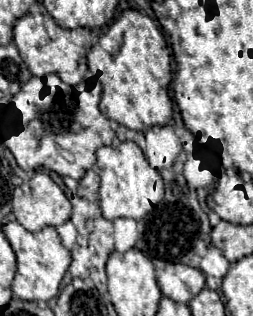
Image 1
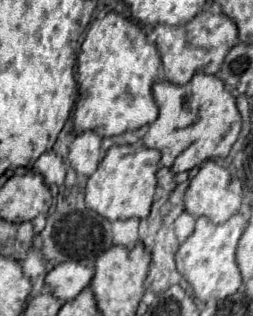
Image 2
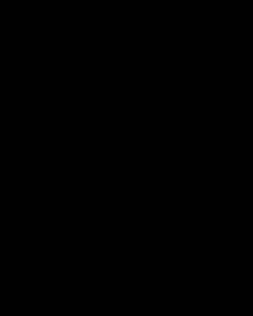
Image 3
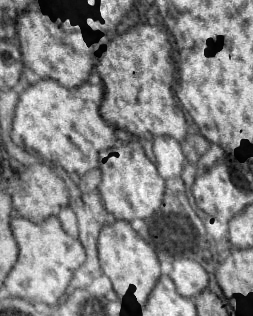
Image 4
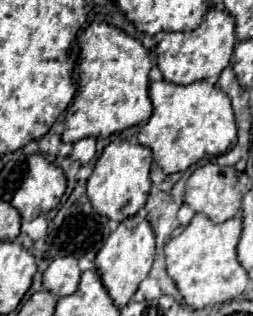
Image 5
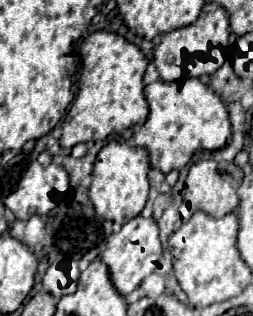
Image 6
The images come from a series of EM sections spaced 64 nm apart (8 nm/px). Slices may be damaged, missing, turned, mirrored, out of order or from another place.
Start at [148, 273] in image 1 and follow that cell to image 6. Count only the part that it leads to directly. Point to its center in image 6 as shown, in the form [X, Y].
[132, 252]

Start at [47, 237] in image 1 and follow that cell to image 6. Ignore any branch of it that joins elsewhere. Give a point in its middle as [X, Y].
[203, 251]

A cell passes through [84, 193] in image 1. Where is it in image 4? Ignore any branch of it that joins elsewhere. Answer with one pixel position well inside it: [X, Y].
[89, 184]

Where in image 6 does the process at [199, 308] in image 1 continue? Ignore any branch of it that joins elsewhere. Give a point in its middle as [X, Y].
[37, 313]

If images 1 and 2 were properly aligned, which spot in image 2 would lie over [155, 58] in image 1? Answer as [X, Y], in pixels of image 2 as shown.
[91, 59]

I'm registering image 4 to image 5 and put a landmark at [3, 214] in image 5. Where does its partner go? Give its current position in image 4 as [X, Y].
[249, 216]

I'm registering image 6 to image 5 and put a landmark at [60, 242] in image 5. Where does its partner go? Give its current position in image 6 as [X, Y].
[59, 244]

